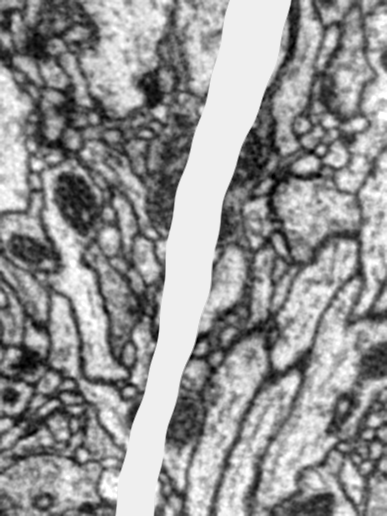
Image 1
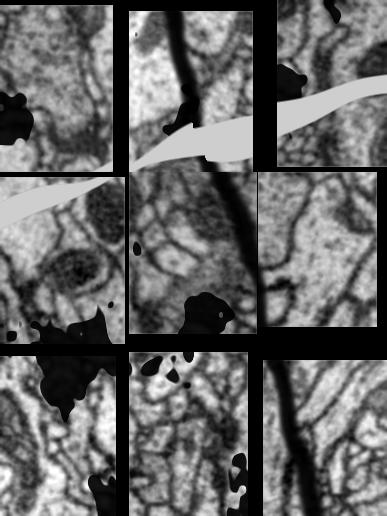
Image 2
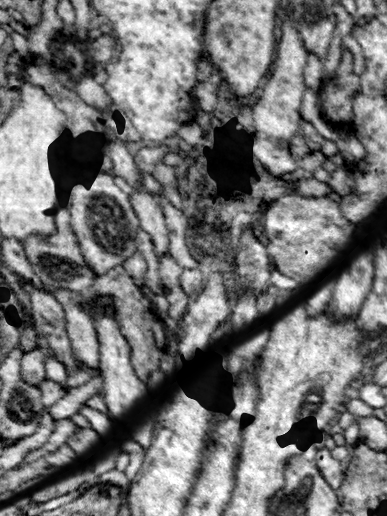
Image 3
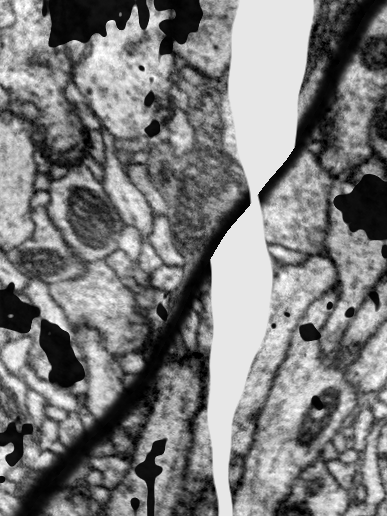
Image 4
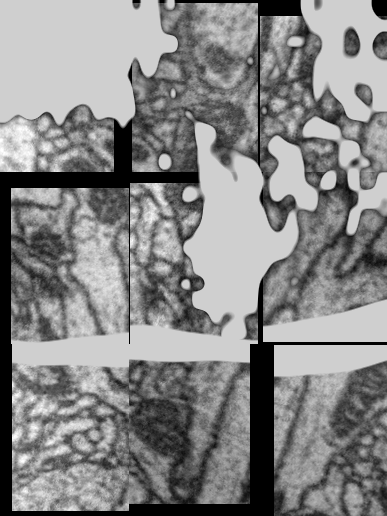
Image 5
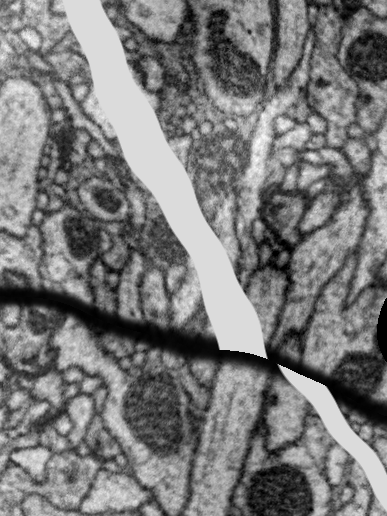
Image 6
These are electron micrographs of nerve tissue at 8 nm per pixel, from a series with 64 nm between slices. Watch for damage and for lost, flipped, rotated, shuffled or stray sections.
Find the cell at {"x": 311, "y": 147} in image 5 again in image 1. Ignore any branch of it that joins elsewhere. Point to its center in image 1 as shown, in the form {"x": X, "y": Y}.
{"x": 337, "y": 157}

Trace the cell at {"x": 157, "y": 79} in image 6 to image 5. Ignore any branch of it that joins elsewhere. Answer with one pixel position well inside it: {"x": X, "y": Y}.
{"x": 169, "y": 71}

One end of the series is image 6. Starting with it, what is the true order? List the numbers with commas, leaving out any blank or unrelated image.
6, 5, 1, 3, 4, 2

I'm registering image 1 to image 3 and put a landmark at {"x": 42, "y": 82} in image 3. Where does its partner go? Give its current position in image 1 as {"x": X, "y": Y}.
{"x": 6, "y": 68}

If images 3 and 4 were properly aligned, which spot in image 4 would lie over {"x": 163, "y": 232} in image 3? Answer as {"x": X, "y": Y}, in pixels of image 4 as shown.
{"x": 147, "y": 226}

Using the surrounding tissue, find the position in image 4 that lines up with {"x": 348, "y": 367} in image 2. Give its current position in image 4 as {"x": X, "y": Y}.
{"x": 373, "y": 328}

